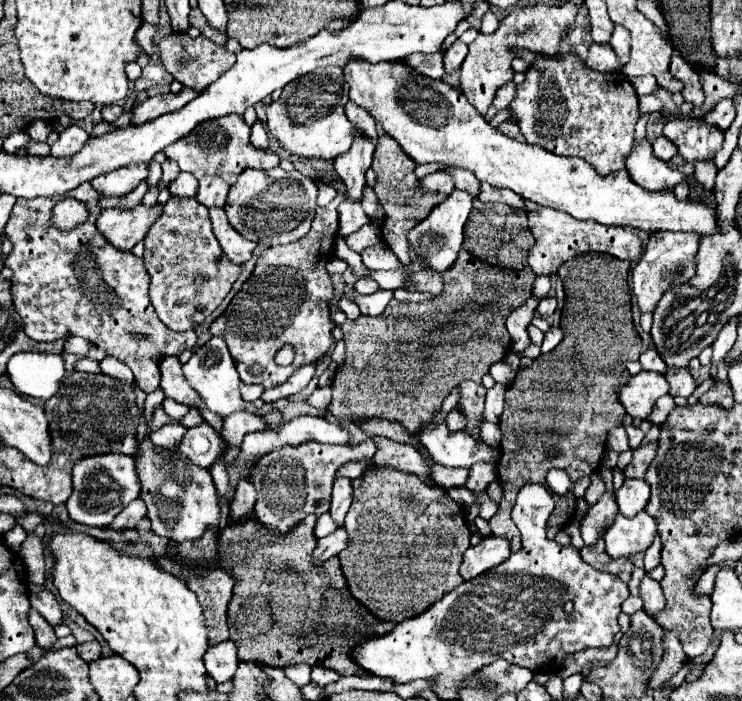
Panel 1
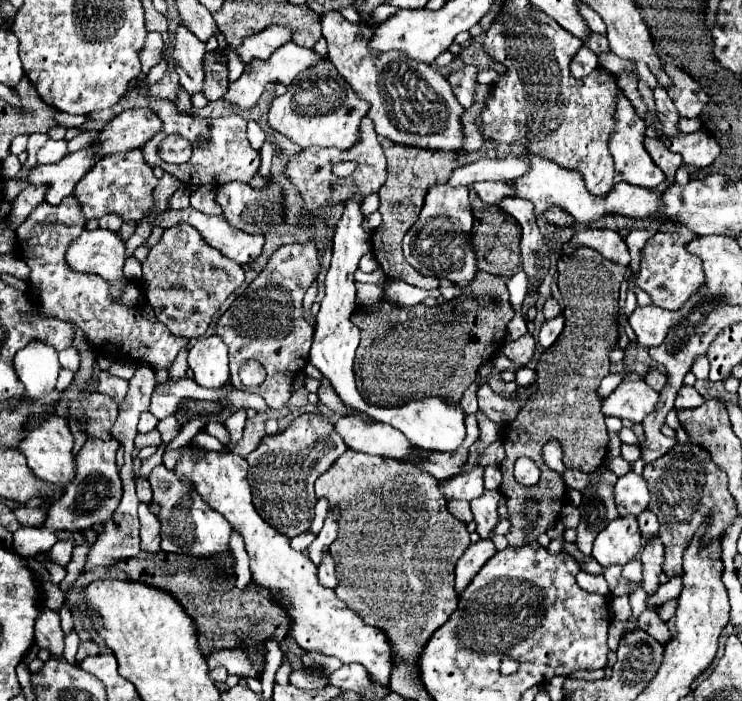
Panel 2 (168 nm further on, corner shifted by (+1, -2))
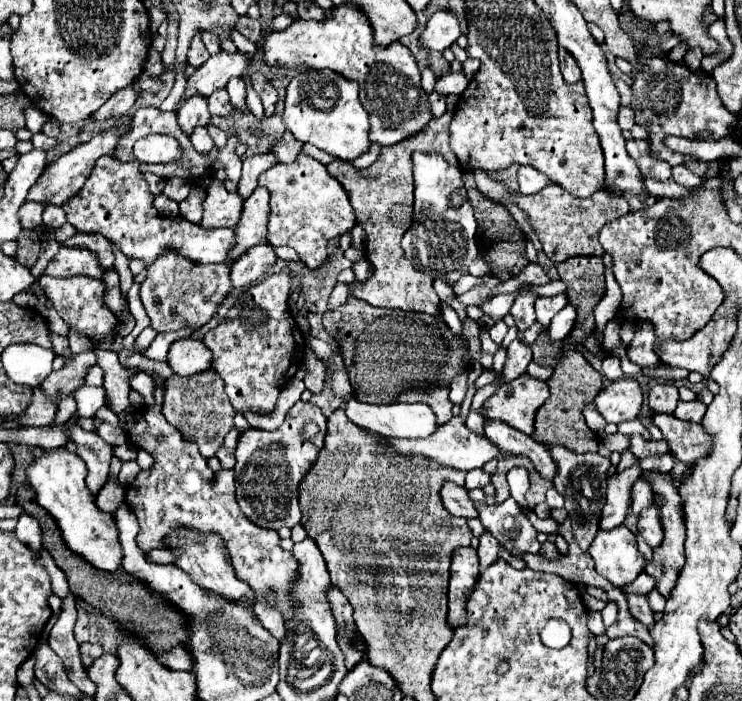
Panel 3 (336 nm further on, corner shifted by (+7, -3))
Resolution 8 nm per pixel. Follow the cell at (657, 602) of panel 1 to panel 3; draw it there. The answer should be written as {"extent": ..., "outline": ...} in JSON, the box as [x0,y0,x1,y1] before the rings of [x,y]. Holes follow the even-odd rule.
{"extent":[639,504,663,548],"outline":[[[653,504],[651,508],[643,510],[643,514],[639,516],[639,534],[643,536],[643,540],[651,546],[651,548],[657,548],[663,540],[663,528],[661,528],[661,522],[659,522],[659,512],[657,512],[657,506]]]}

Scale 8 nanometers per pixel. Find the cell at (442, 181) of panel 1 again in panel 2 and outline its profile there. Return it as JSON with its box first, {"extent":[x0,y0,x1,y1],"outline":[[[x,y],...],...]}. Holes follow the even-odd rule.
{"extent":[449,155,527,187],"outline":[[[509,155],[505,159],[479,159],[471,165],[457,169],[451,175],[449,185],[457,187],[457,185],[471,185],[477,181],[491,181],[491,179],[511,181],[525,173],[527,173],[527,159],[517,157],[517,155]]]}

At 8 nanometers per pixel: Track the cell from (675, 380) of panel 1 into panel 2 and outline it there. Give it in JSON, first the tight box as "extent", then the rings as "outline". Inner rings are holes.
{"extent":[675,385,705,409],"outline":[[[683,385],[679,389],[679,395],[675,399],[675,409],[691,409],[691,407],[701,407],[705,399],[695,391],[695,387]]]}

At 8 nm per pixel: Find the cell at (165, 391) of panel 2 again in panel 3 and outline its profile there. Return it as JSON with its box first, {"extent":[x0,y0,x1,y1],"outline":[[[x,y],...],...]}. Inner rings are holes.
{"extent":[131,372,157,406],"outline":[[[139,372],[139,374],[131,380],[131,388],[137,390],[137,392],[143,396],[145,406],[153,406],[153,404],[155,404],[155,390],[157,390],[157,386],[155,386],[155,380],[153,380],[151,374]]]}

